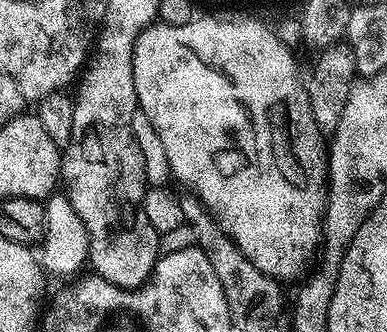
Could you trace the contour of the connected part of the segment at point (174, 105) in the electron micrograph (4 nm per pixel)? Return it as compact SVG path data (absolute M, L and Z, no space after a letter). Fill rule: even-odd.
M203 17L189 21L189 25L169 25L156 21L139 34L133 49L133 85L139 98L138 110L143 111L152 122L157 136L161 137L161 146L168 158L170 174L175 179L179 178L187 189L200 199L245 257L261 273L271 276L276 281L295 278L298 280L308 270L309 264L316 258L321 247L323 208L327 206L328 152L325 150L325 137L317 129L317 121L313 121L313 109L309 105L307 88L301 75L299 79L299 67L295 64L294 54L296 52L286 47L275 35L274 30L270 26L267 28L259 19L203 19Z

